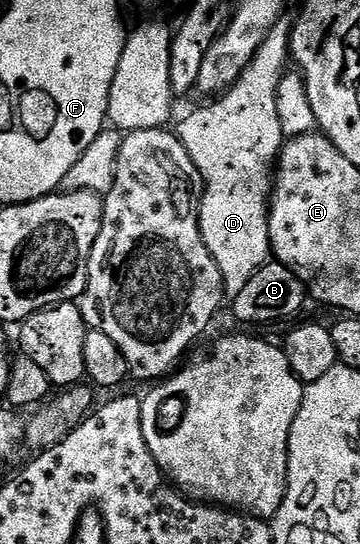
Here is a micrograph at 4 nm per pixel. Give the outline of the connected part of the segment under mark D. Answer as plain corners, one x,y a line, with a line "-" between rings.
291,21
276,22
238,81
219,95
213,106
186,115
178,129
179,140
200,173
202,240
222,272
228,292
246,288
246,280
270,261
268,208
274,167
286,141
278,120
278,84
286,73
284,65
290,62
292,28

